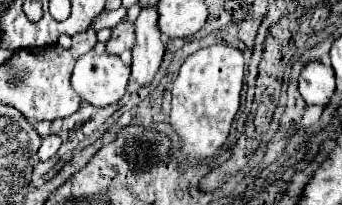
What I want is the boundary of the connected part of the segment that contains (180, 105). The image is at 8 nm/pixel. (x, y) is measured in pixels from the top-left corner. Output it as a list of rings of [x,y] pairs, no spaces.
[[[212,45],[190,55],[172,87],[170,121],[182,137],[182,151],[190,163],[200,163],[216,157],[224,145],[232,119],[240,107],[240,91],[244,81],[242,53],[228,45]]]

